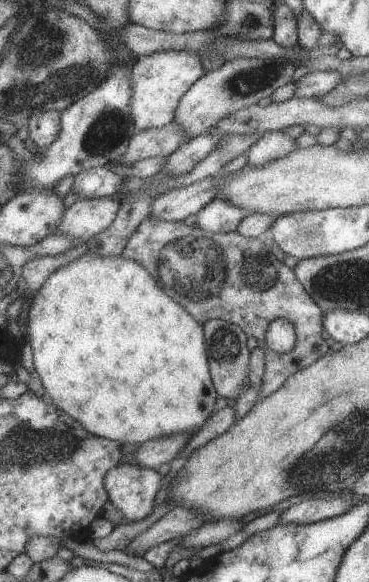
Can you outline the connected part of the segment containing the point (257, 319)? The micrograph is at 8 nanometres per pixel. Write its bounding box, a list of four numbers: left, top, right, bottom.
[122,217,331,403]

